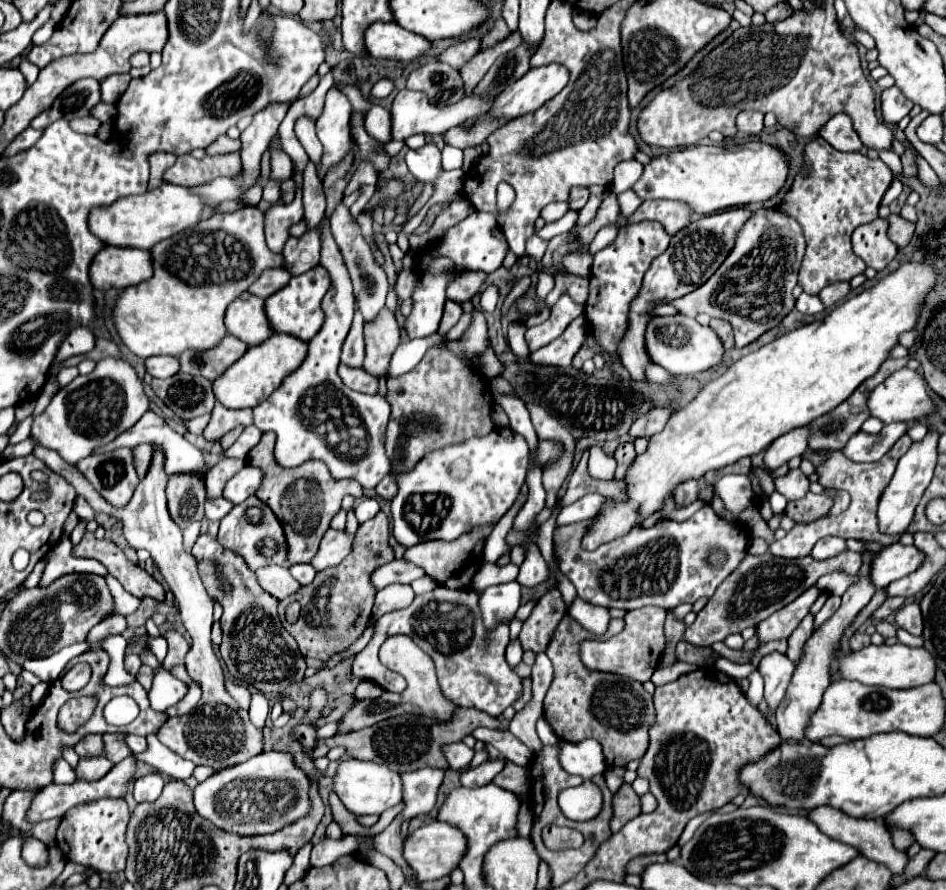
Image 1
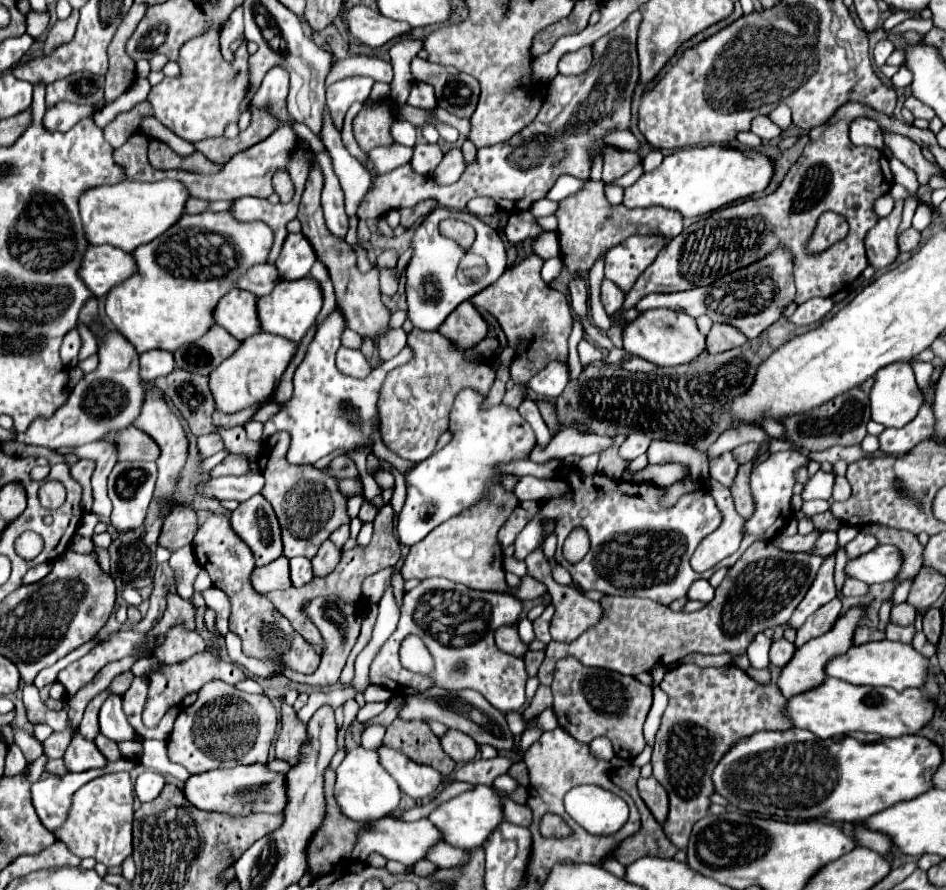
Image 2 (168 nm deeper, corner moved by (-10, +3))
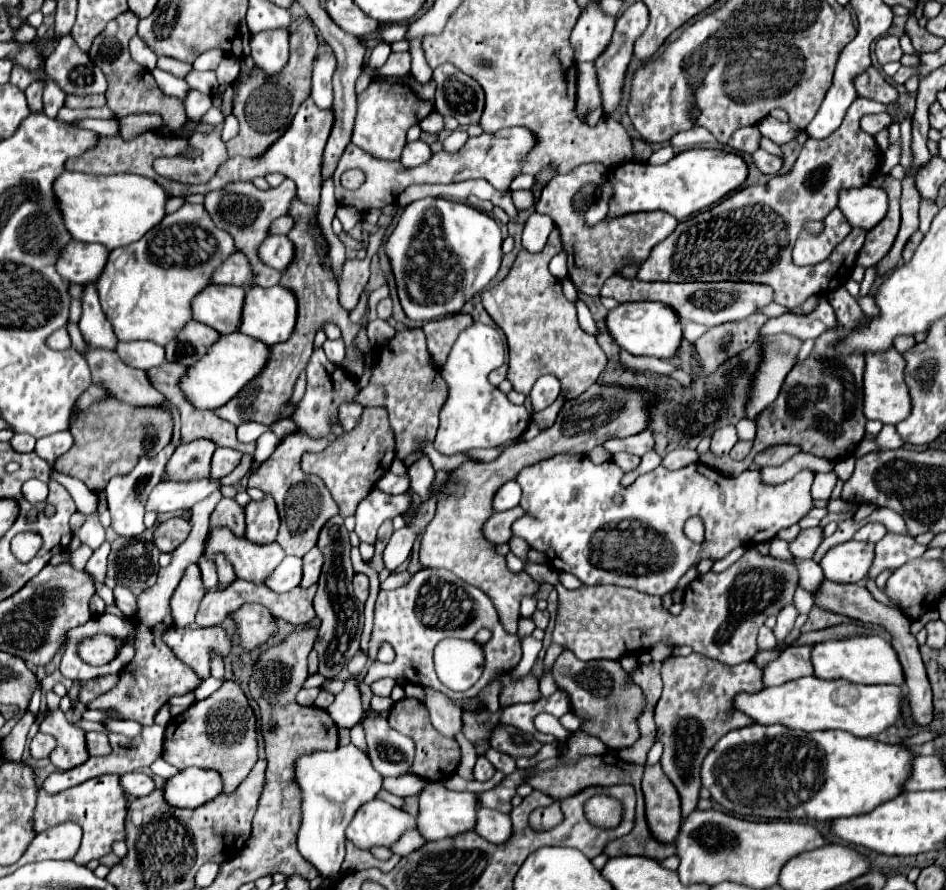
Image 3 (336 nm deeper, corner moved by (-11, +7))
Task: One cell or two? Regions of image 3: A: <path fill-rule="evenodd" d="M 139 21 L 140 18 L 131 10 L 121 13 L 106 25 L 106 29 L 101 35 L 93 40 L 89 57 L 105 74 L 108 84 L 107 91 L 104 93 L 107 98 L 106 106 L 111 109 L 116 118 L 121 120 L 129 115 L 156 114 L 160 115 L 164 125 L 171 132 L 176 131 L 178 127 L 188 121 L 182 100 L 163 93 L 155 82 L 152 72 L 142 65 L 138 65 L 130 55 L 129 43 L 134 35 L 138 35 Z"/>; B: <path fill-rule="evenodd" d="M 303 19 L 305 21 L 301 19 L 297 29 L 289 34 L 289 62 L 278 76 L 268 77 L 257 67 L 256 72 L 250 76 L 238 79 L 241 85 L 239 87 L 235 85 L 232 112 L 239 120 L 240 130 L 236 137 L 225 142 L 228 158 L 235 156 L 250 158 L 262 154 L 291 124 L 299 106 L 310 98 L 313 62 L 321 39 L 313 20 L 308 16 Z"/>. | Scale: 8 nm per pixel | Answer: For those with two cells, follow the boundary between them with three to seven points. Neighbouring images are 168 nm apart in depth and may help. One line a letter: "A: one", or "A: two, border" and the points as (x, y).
A: one
B: one

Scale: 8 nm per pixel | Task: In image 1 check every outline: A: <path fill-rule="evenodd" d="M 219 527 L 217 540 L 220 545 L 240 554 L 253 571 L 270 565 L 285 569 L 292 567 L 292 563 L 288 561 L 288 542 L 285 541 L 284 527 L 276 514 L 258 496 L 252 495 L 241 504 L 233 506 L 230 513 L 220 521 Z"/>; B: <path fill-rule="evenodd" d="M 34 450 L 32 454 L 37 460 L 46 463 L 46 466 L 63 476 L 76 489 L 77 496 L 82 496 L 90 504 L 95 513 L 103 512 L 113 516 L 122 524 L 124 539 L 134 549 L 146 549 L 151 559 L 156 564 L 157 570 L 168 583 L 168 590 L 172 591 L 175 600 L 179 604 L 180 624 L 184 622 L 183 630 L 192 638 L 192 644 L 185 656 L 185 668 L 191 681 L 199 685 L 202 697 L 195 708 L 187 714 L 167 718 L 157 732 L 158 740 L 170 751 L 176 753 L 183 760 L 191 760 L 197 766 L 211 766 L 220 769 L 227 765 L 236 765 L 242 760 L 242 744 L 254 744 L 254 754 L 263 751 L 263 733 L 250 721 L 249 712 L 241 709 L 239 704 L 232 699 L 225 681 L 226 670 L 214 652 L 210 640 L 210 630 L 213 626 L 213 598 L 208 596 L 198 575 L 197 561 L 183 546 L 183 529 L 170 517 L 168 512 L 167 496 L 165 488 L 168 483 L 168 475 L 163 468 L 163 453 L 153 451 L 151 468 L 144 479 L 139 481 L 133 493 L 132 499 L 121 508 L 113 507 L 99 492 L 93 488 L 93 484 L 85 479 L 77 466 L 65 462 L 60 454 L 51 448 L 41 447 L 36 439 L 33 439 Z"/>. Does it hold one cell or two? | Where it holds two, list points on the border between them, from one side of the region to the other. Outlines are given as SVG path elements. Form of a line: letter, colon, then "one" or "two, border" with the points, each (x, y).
A: one
B: one

